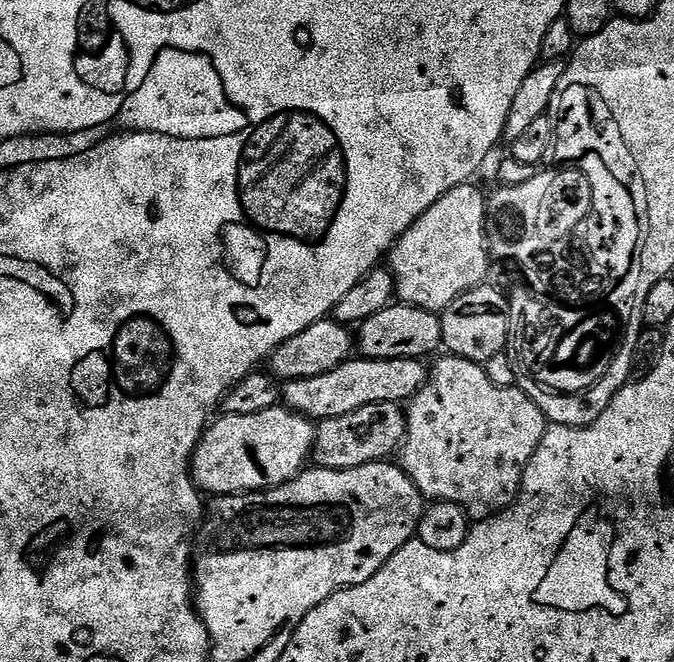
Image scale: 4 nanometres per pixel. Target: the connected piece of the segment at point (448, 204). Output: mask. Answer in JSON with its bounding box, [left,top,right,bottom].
[386,182,490,314]

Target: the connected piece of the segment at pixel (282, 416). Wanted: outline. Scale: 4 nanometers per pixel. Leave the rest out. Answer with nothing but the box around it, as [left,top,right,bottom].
[190,406,316,497]

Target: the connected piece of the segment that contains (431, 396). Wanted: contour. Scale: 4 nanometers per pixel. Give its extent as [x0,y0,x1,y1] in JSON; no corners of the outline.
[398,354,550,522]

